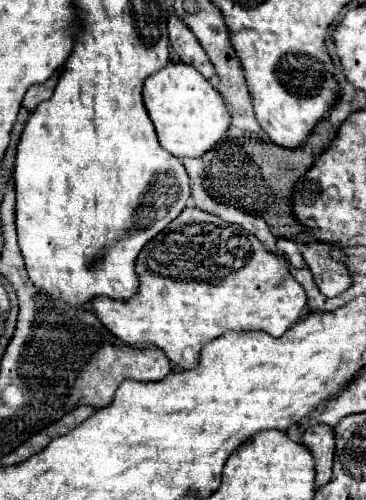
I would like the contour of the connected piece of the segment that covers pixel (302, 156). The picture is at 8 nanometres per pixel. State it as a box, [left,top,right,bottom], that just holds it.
[203,121,335,237]

